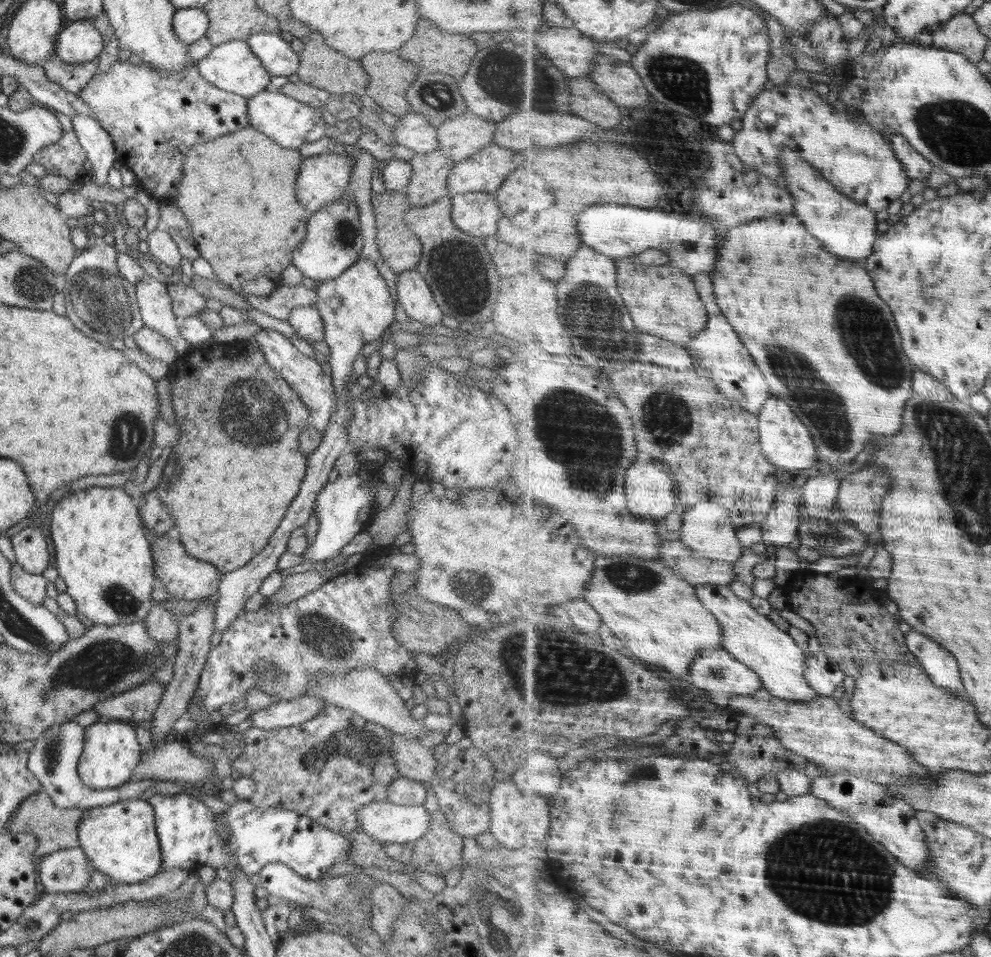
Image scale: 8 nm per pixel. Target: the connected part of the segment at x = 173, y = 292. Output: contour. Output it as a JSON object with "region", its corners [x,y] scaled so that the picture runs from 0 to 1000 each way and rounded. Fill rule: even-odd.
{"region":[[[190,293],[171,294],[170,307],[174,312],[174,324],[181,332],[200,330],[208,324],[208,311],[203,309]]]}

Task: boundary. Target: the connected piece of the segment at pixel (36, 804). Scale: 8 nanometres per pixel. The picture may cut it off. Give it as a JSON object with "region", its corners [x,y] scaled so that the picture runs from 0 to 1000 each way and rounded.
{"region":[[[41,823],[38,828],[26,832],[26,836],[18,840],[18,844],[12,848],[11,859],[6,867],[14,870],[28,869],[37,874],[39,884],[35,889],[35,894],[40,899],[40,897],[46,896],[52,890],[80,885],[79,861],[83,851],[85,851],[85,845],[82,844],[58,843]]]}

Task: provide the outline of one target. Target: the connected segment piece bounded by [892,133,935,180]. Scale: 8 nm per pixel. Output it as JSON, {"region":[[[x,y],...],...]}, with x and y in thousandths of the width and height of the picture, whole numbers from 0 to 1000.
{"region":[[[912,139],[902,141],[900,146],[902,157],[908,163],[911,171],[914,172],[914,179],[917,180],[918,186],[926,186],[927,188],[938,186],[943,172],[922,155],[922,152],[916,147]]]}

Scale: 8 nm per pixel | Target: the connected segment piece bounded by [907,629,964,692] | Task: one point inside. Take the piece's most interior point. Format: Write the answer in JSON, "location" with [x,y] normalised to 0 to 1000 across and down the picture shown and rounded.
{"location":[948,691]}

